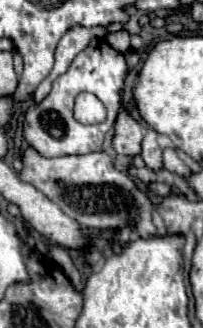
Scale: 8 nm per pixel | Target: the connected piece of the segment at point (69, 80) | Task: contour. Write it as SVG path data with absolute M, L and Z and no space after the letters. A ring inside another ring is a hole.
M93 39L87 49L83 49L71 63L69 71L59 75L53 81L51 93L41 101L41 105L31 105L25 113L23 135L27 143L43 157L61 157L61 155L87 155L99 151L105 139L105 133L113 127L119 113L119 93L127 75L125 55L115 51L105 39ZM79 93L93 93L107 109L107 119L99 125L83 125L73 117L75 97Z

